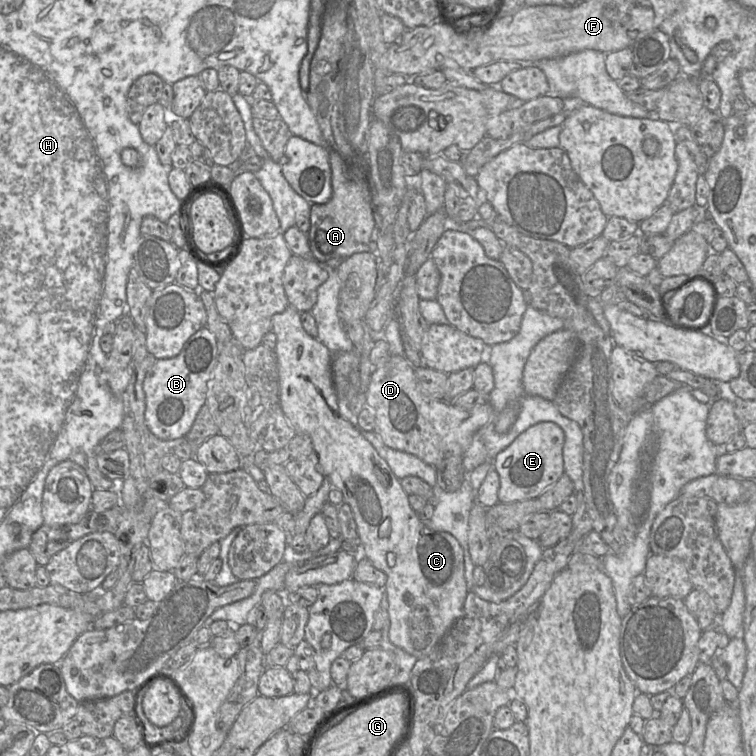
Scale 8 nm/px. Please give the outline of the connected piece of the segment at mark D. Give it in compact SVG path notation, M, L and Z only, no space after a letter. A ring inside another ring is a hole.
M391 355L383 365L373 370L366 391L366 406L374 412L374 431L388 447L411 453L433 467L440 463L447 453L461 453L463 456L473 436L486 426L493 416L493 407L489 402L471 410L460 410L452 402L426 396L417 383L415 368L404 355Z

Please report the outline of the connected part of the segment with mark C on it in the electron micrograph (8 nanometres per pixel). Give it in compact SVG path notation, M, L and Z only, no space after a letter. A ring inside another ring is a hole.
M289 305L283 312L273 315L271 322L272 332L277 337L274 353L282 411L297 434L306 434L311 438L313 452L308 458L315 462L319 472L329 479L332 487L342 492L344 502L353 512L358 537L364 547L364 557L387 575L384 589L388 597L390 641L416 658L422 658L433 650L462 614L469 592L464 576L463 549L450 533L435 531L423 523L410 506L408 494L386 460L340 415L331 370L332 354L317 337L310 336L304 330L301 313Z

